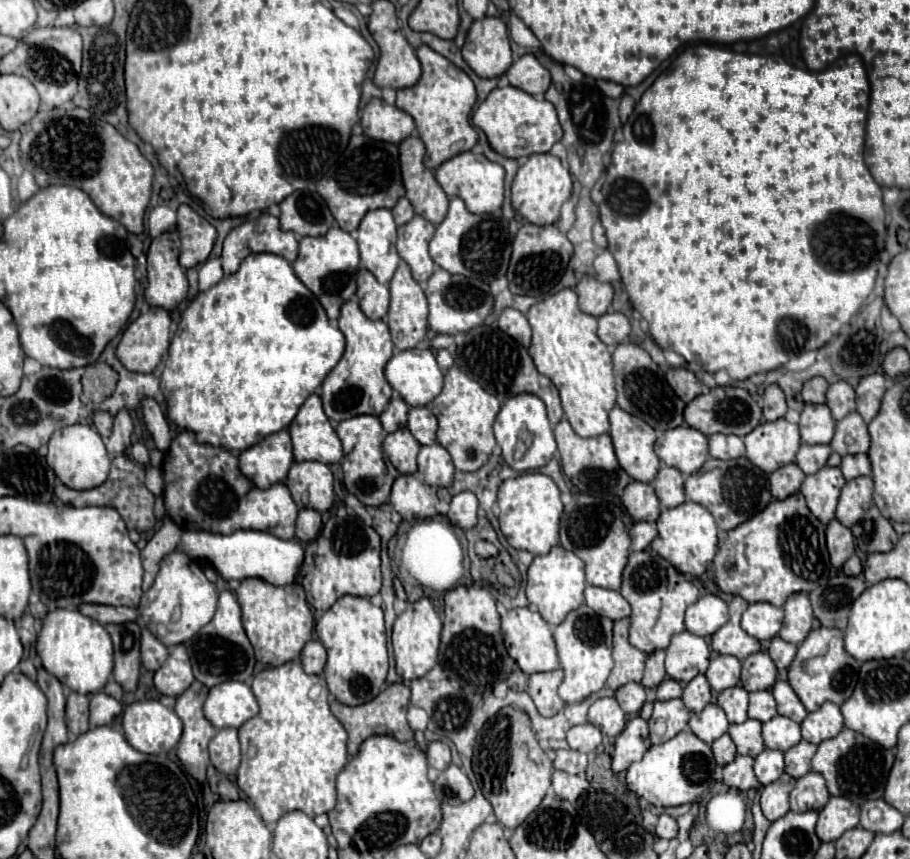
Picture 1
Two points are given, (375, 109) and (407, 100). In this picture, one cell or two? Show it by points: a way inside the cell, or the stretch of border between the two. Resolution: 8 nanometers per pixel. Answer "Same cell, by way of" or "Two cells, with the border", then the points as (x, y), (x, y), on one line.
Two cells, with the border (393, 103), (400, 110), (404, 110), (404, 112), (412, 116), (415, 122), (416, 134)

